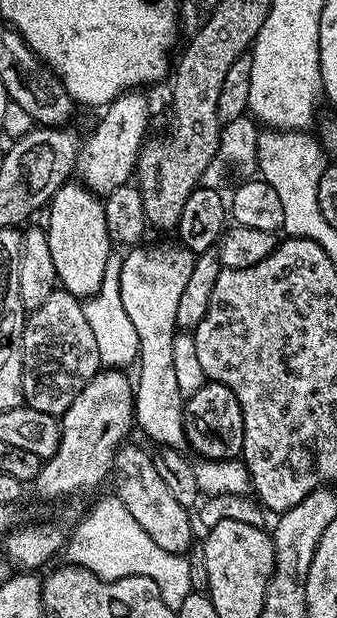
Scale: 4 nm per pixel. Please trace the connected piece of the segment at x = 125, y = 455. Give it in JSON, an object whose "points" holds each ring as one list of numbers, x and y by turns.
{"points":[[126,445,119,454,119,466,121,462,122,472,129,474,121,482,119,501,125,505,127,512,131,512,131,516,135,516,135,520,139,520,147,536,151,536,151,540,155,540,159,548,172,554,188,555,193,546,191,545,193,526,195,527,190,511,183,504,179,504,179,500,171,496,167,484,159,480,159,472,155,472,152,457,148,453,145,455,143,451,136,450,133,446,128,446]]}

